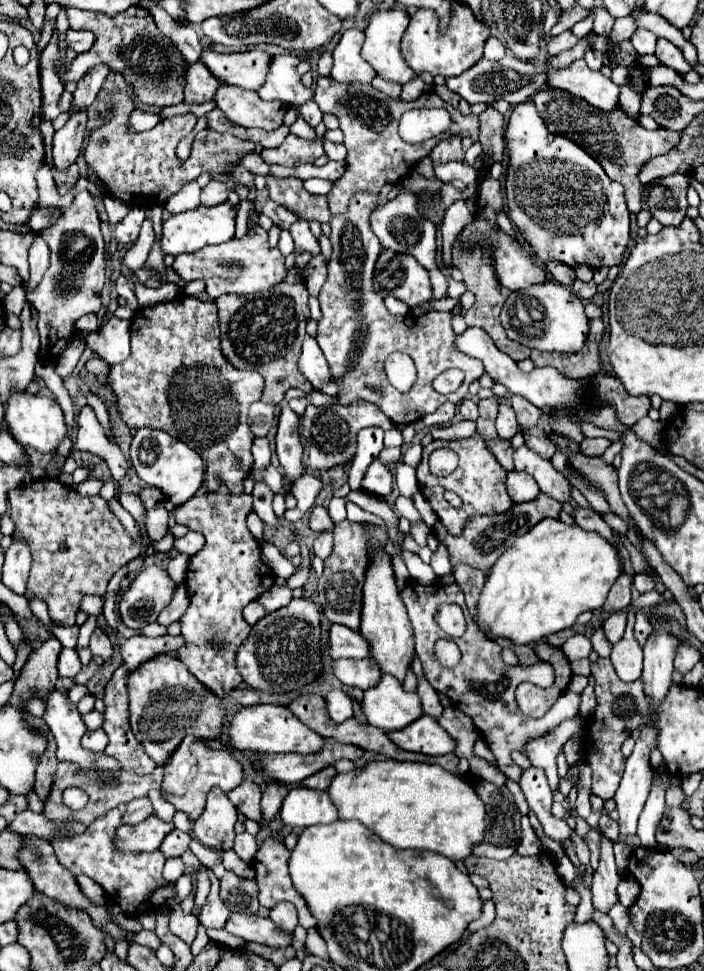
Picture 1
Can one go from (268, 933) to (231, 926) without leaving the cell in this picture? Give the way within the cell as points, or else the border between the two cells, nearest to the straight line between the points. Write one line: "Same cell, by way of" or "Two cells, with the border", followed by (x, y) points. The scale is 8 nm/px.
Same cell, by way of (249, 927)

